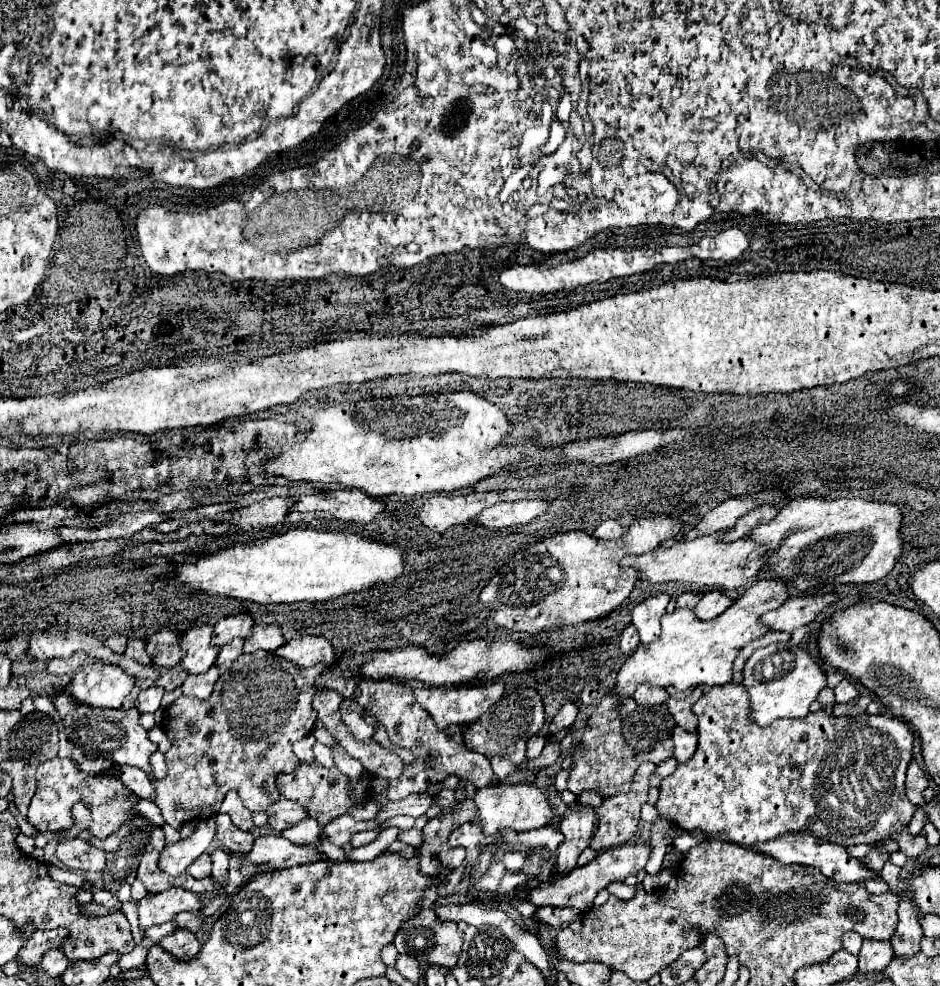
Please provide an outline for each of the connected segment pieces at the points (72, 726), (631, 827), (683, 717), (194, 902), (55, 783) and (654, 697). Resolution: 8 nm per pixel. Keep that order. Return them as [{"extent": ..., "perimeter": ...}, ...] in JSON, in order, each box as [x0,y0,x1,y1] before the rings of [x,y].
[{"extent":[53,692,157,776],"perimeter":[[[61,692],[53,700],[61,722],[65,726],[67,738],[83,750],[87,758],[109,758],[115,764],[123,766],[137,766],[145,774],[151,776],[151,764],[149,756],[157,750],[157,744],[149,742],[147,730],[139,724],[139,712],[135,708],[119,708],[119,710],[107,710],[107,708],[93,708],[87,704],[79,704],[73,700],[69,692]]]},{"extent":[591,762,655,852],"perimeter":[[[643,762],[637,772],[635,772],[635,778],[633,778],[633,784],[631,784],[631,790],[625,792],[625,794],[615,794],[615,796],[609,796],[605,798],[603,806],[599,808],[599,826],[595,830],[595,836],[591,838],[591,846],[597,850],[597,852],[605,852],[613,846],[621,846],[623,842],[631,840],[633,834],[637,832],[637,826],[639,826],[639,810],[641,806],[647,802],[647,790],[649,790],[649,778],[651,774],[655,772],[655,764],[651,762]]]},{"extent":[667,688,703,732],"perimeter":[[[695,688],[687,698],[669,698],[667,706],[669,712],[673,714],[675,722],[683,728],[687,728],[687,732],[695,732],[697,730],[697,716],[693,714],[693,704],[703,696],[703,688]]]},{"extent":[137,888,201,930],"perimeter":[[[169,888],[159,894],[147,894],[137,902],[139,926],[143,930],[173,920],[179,912],[193,912],[201,910],[199,896],[187,892],[183,888]]]},{"extent":[27,758,141,840],"perimeter":[[[53,758],[37,768],[35,778],[37,778],[37,792],[31,800],[27,820],[39,832],[47,830],[57,832],[71,828],[73,826],[71,808],[77,802],[83,802],[91,810],[89,832],[101,840],[117,832],[121,826],[127,826],[133,820],[141,818],[141,814],[137,812],[139,798],[127,788],[123,788],[123,782],[119,780],[117,774],[85,774],[71,758]]]},{"extent":[633,684,669,706],"perimeter":[[[641,684],[635,694],[633,694],[633,700],[637,704],[643,704],[643,706],[655,706],[655,704],[661,704],[669,698],[669,694],[663,690],[663,688],[657,688],[657,686],[651,686],[651,684]]]}]

